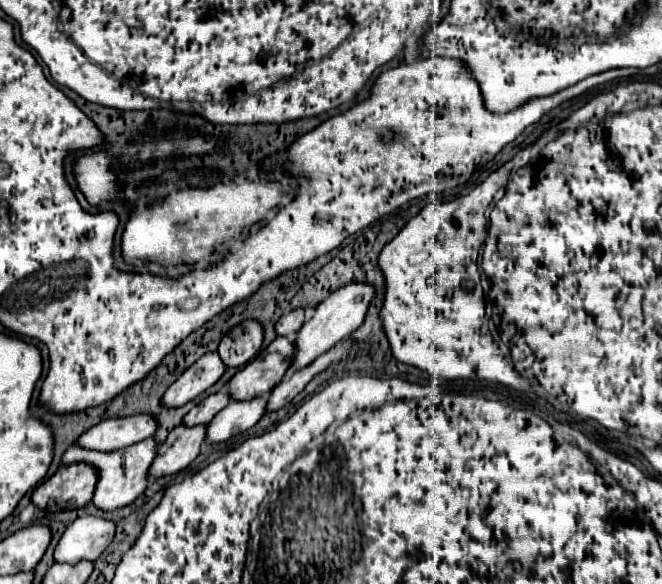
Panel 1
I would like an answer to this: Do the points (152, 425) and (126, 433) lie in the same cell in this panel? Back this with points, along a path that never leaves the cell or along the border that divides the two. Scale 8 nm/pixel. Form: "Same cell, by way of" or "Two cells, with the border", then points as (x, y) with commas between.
Same cell, by way of (131, 434)

